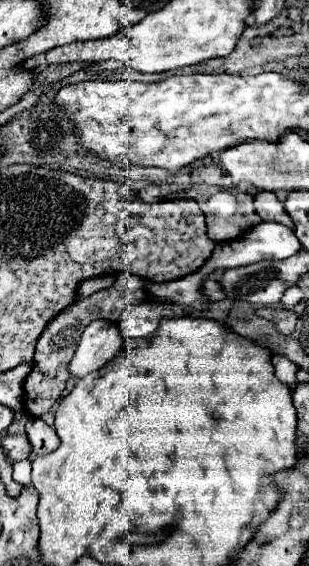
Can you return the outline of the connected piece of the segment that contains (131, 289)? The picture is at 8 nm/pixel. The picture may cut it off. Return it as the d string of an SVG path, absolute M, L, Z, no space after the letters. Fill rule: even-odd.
M122 272L118 274L116 282L106 288L100 290L88 298L80 298L76 304L72 304L68 310L64 310L60 316L56 316L46 330L42 332L42 336L38 338L38 346L34 352L34 366L32 372L28 374L26 382L24 382L24 408L32 418L40 418L42 414L46 414L60 398L66 380L68 380L68 362L74 356L74 350L78 346L78 338L82 334L82 330L92 322L92 320L110 320L110 322L118 322L120 314L126 310L128 304L134 302L144 302L148 298L146 290L144 290L146 282L144 278L132 274L132 272ZM34 372L38 372L40 376L34 376Z

